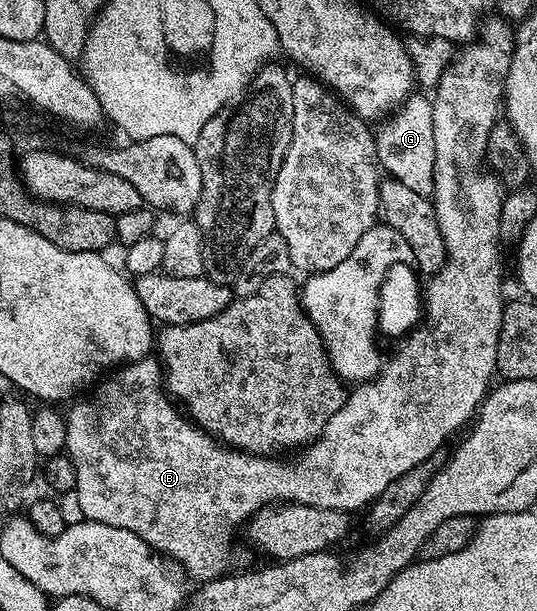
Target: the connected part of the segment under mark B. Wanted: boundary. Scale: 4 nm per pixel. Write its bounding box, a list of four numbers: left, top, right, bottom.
[66,20,514,583]

